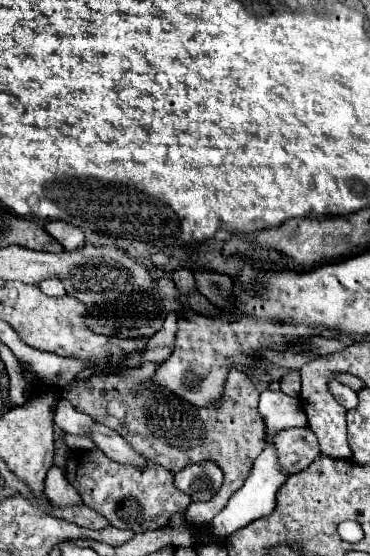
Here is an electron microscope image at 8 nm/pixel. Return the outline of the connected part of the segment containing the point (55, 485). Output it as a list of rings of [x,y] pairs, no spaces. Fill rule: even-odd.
[[[51,467],[47,477],[45,477],[45,495],[49,497],[49,501],[57,507],[65,507],[65,505],[81,505],[81,497],[75,491],[73,485],[67,483],[65,479],[65,471],[59,467]]]

